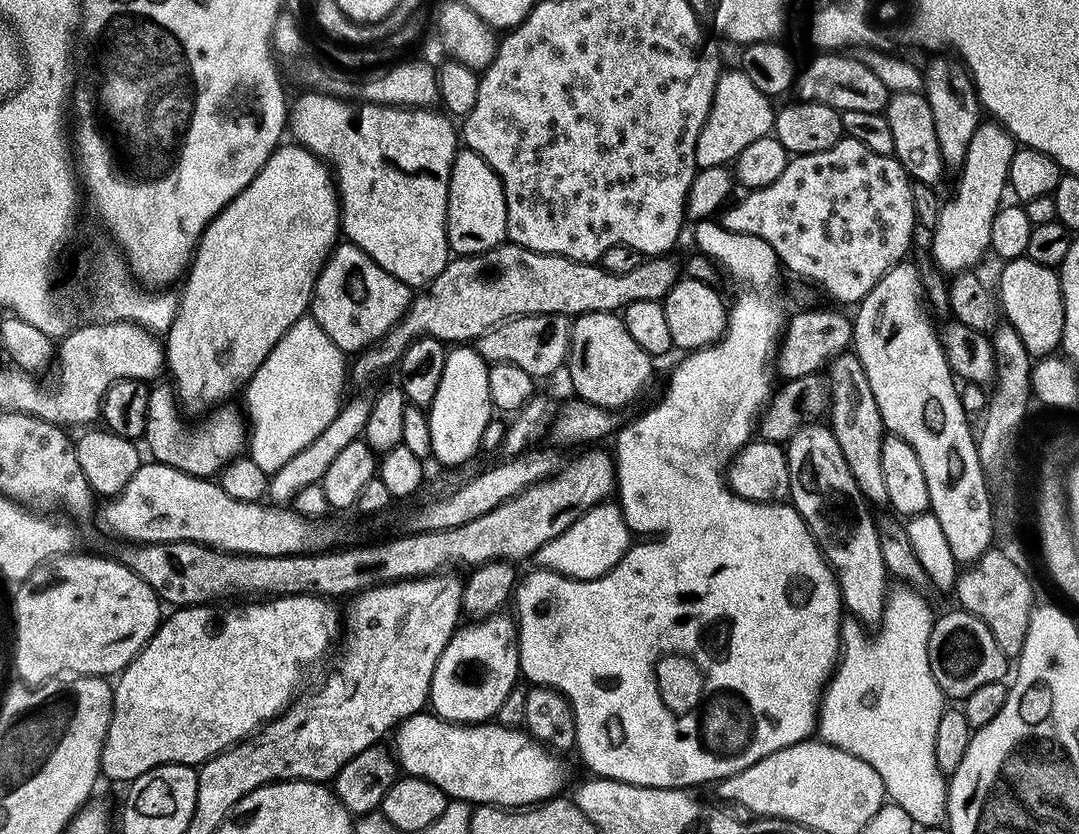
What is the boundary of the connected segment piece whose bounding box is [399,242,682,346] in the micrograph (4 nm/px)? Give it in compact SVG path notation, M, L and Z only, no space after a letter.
M505 242L492 248L489 252L479 252L476 256L456 256L449 259L447 266L442 270L442 274L438 274L438 278L434 278L430 283L413 299L412 305L406 310L406 314L400 319L400 325L403 328L410 328L410 334L416 340L421 340L423 336L433 336L435 340L443 342L448 346L456 346L461 342L479 341L483 332L488 332L491 328L495 328L497 324L503 324L506 320L513 320L515 316L533 316L534 314L558 314L559 316L567 316L575 318L586 314L587 312L614 312L619 313L626 306L630 306L634 302L654 302L655 300L663 301L670 289L676 285L676 281L681 279L682 264L679 259L675 260L675 255L665 254L662 256L650 256L643 260L638 266L634 266L634 270L629 270L626 274L610 274L605 268L601 268L599 263L587 264L581 260L571 260L565 256L555 256L554 254L542 254L535 252L529 248L523 248L511 242Z

